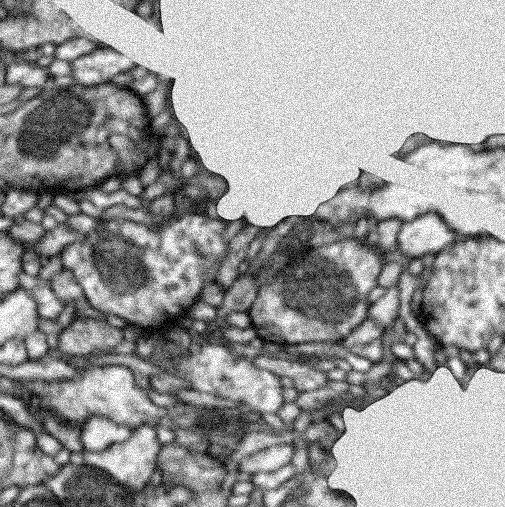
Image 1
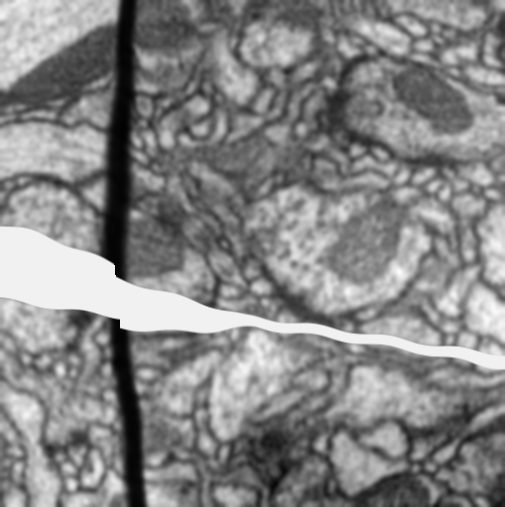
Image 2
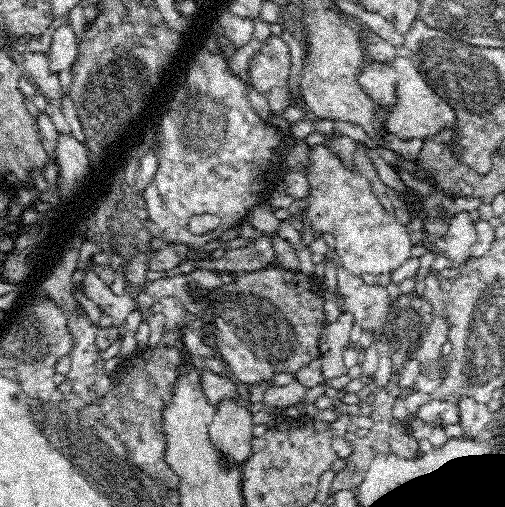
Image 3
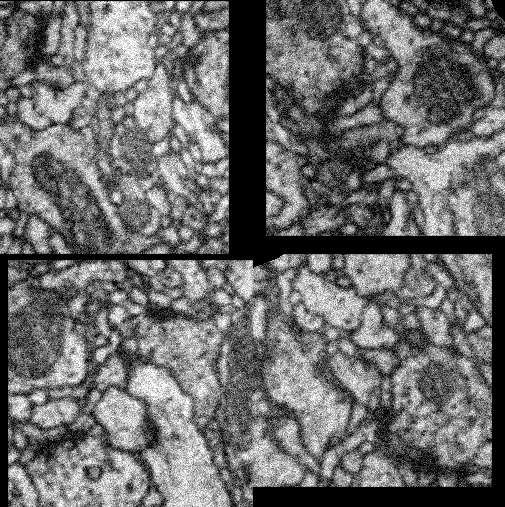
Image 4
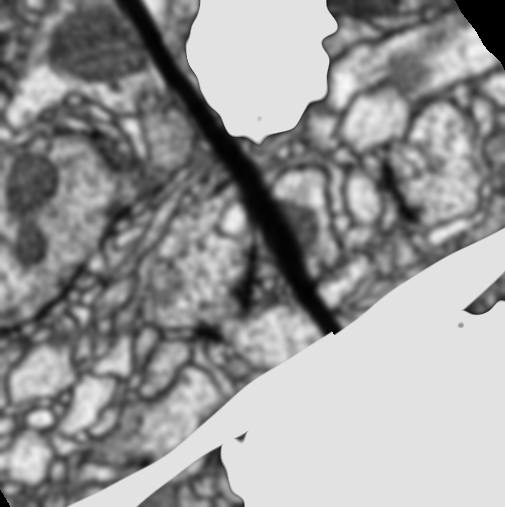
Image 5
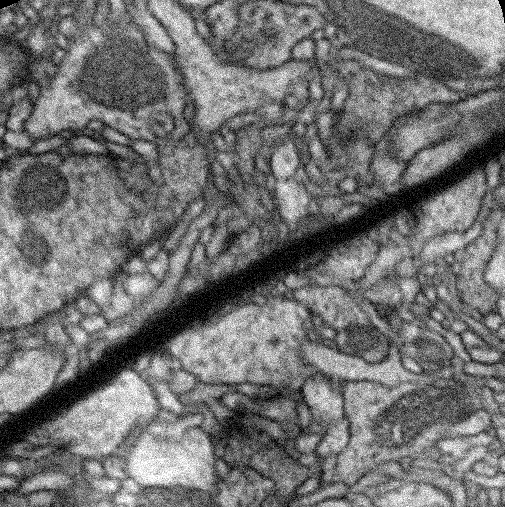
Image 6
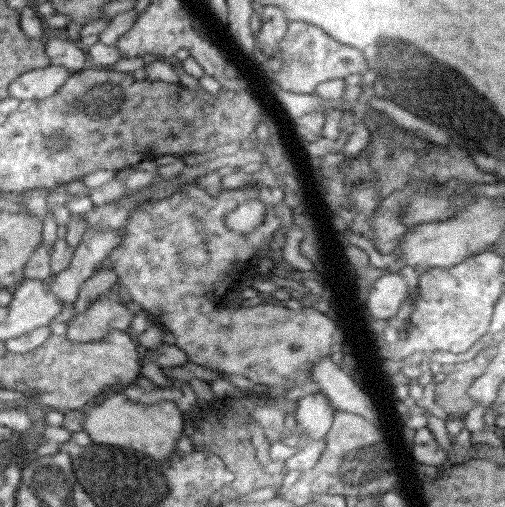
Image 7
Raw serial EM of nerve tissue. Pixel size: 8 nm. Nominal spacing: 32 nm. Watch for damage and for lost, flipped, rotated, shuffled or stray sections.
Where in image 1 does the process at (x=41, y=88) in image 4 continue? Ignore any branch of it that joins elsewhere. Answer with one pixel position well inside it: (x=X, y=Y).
(x=269, y=459)

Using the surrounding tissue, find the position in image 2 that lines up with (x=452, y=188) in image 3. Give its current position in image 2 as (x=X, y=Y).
(x=282, y=483)

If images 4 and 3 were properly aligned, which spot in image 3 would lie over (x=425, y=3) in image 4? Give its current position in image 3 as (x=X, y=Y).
(x=32, y=177)

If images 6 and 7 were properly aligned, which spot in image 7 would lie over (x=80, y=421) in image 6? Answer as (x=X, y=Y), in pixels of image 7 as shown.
(x=60, y=374)

